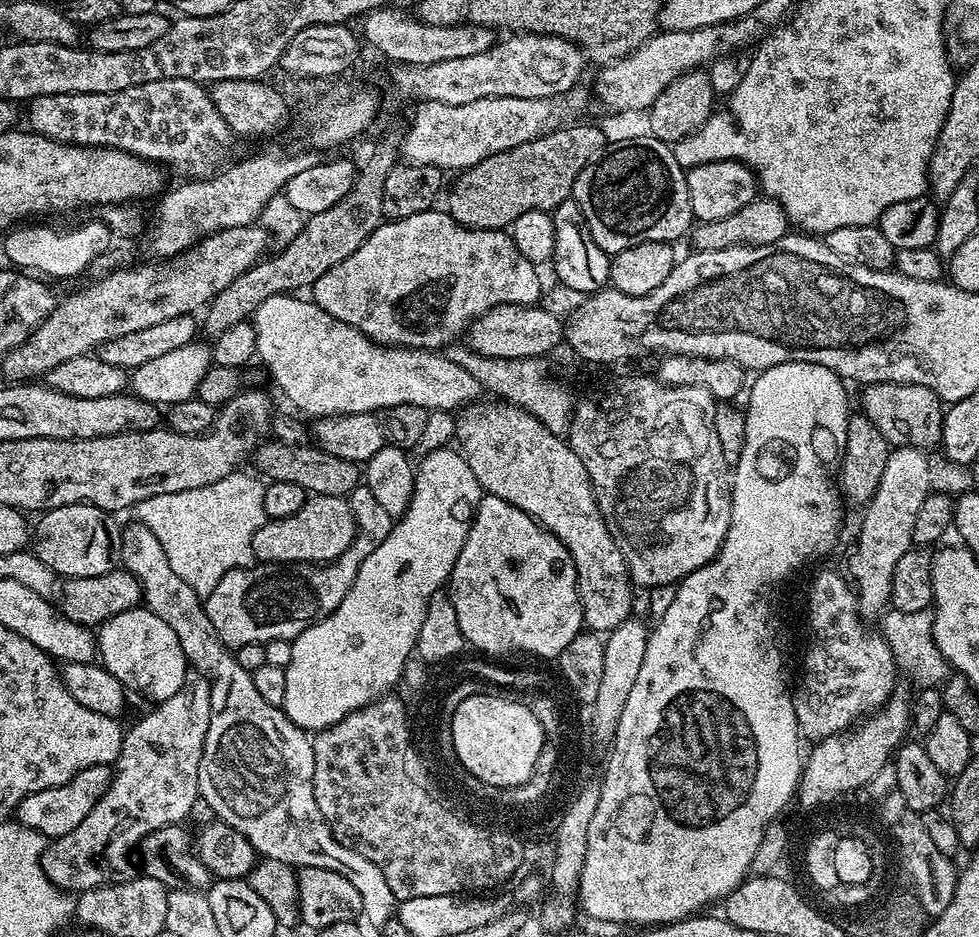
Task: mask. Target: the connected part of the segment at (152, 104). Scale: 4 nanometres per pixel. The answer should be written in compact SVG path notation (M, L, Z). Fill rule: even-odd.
M186 78L146 82L142 86L130 86L130 90L106 94L75 92L40 96L27 108L29 132L37 132L59 144L117 148L160 166L169 164L180 178L215 176L225 163L224 147L234 136L226 122L222 122L222 114L214 110L209 89Z

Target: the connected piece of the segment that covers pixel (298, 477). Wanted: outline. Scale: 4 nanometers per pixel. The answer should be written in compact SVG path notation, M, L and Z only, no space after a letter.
M268 438L255 449L256 464L268 475L269 481L298 482L309 494L317 496L351 496L355 488L361 487L362 468L346 458L334 458L334 454L322 451L318 446L283 444L275 438Z

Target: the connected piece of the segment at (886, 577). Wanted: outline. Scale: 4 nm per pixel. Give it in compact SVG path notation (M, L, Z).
M893 447L886 458L886 470L882 470L878 490L863 509L864 521L860 524L860 537L856 540L856 561L852 564L851 576L861 617L879 617L889 607L894 566L898 566L898 558L913 547L914 518L918 518L922 502L926 502L934 488L928 456L929 453L923 449Z

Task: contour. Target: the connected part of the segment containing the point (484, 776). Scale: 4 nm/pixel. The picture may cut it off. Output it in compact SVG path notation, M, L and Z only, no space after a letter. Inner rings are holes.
M490 694L467 697L454 710L450 723L452 748L459 766L468 774L494 787L518 787L531 779L543 750L544 732L543 725L524 702L507 700L504 696L490 696Z

